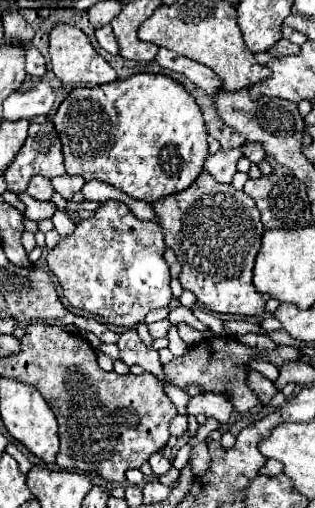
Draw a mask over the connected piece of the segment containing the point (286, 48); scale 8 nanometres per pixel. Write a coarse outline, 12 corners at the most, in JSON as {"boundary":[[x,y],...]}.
{"boundary":[[281,38],[267,50],[275,58],[299,54],[299,46]]}

